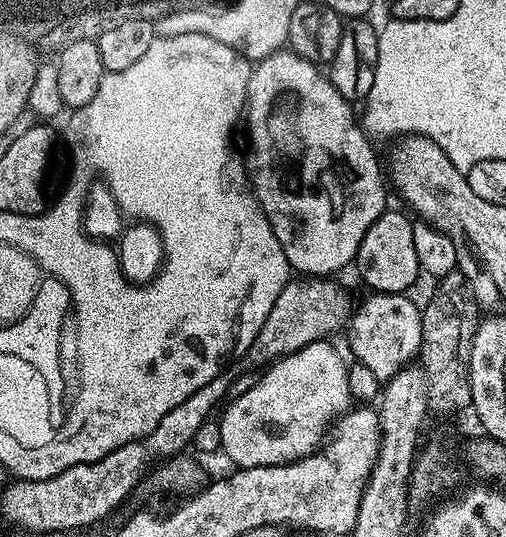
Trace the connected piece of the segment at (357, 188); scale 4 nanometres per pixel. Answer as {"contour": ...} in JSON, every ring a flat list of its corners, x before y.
{"contour":[[293,51,272,53,260,61,258,66,251,68,244,110,245,120,250,120,250,158,247,156,244,164,248,170,252,192,266,213,276,239,280,239,280,247,284,247,284,255,288,259,291,270,298,272,299,269,300,272,306,273,302,275,313,275,315,278,322,279,327,275,338,275,334,273,340,272,349,261,351,264,357,258,360,243,364,235,368,235,368,227,372,227,372,223,376,223,376,219,380,219,380,215,387,212,388,205,386,205,386,189,382,186,382,165,378,162,378,157,370,146,371,138,363,132,356,113,354,117,355,106,346,101,344,95,340,95,340,91,330,82,329,76,318,69,321,68,315,62]]}

